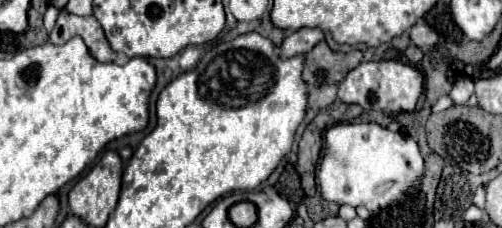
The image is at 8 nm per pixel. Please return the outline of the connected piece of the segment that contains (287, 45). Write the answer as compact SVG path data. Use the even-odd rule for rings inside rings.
M299 29L289 33L281 43L281 57L289 59L295 55L309 53L323 39L321 29Z

